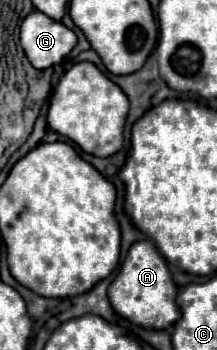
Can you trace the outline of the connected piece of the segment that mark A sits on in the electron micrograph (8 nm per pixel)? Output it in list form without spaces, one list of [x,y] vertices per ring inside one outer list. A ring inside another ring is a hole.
[[[150,240],[134,242],[130,246],[128,256],[122,262],[118,276],[114,278],[114,282],[108,288],[108,296],[110,296],[114,310],[122,318],[126,318],[142,328],[150,328],[150,330],[164,330],[178,320],[180,312],[178,312],[178,304],[176,304],[176,292],[178,292],[178,288],[170,276],[166,260],[154,248],[154,244]]]

